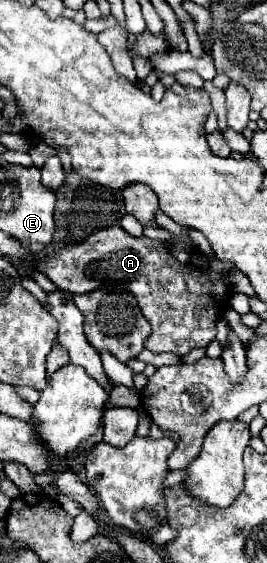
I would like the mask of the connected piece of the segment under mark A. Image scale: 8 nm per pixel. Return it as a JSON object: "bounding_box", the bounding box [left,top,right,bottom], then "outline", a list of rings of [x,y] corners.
{"bounding_box":[38,226,236,356],"outline":[[[110,226],[90,234],[76,246],[40,258],[38,270],[60,290],[72,294],[86,294],[94,288],[118,282],[134,294],[142,314],[152,324],[152,336],[148,336],[146,348],[156,354],[174,352],[184,356],[194,348],[206,348],[216,338],[216,318],[224,314],[232,300],[232,284],[224,272],[236,268],[234,264],[200,252],[188,234],[176,236],[176,242],[166,242],[146,236],[134,238],[122,226]]]}

